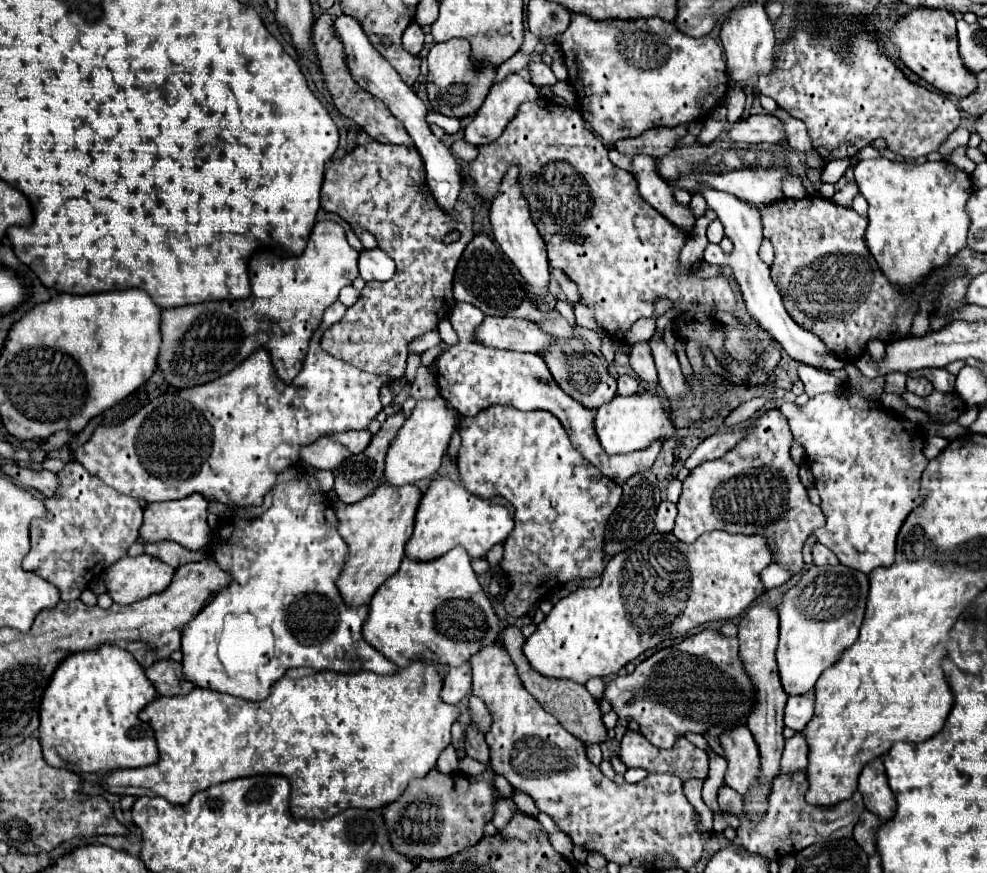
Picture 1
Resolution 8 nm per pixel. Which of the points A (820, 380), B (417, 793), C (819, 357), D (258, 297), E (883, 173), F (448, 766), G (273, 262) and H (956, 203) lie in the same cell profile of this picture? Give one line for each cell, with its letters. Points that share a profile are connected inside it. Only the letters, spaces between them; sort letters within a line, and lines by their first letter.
A
B
C
D G
E H
F

